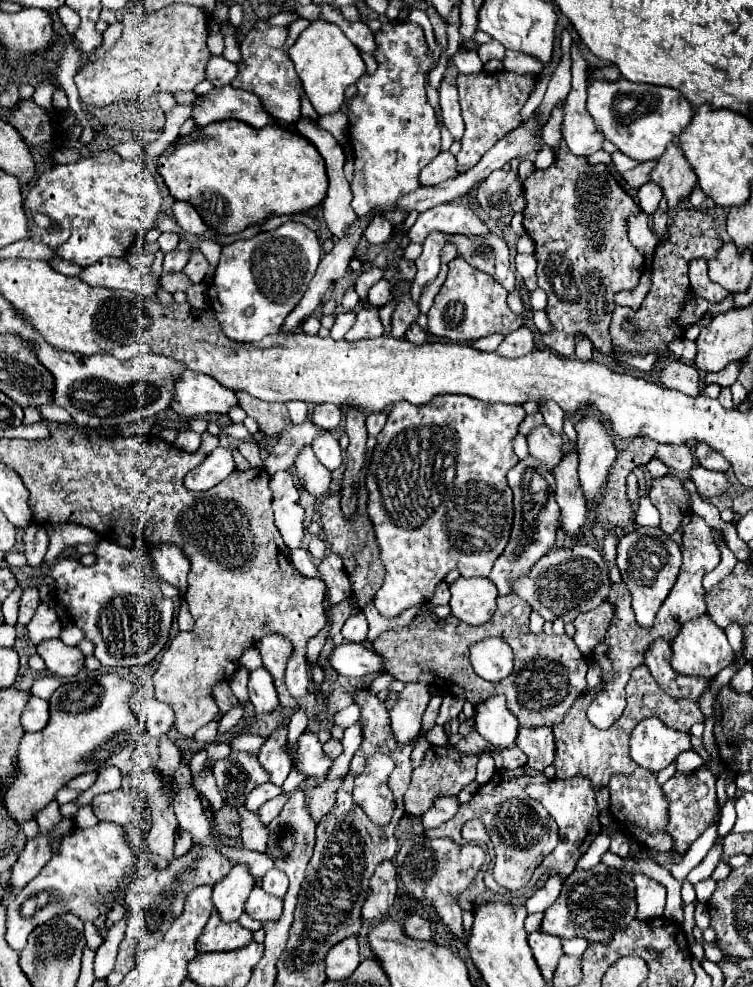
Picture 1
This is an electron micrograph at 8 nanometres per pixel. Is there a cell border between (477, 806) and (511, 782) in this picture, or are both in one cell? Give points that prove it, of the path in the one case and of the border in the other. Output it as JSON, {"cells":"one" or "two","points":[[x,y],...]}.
{"cells":"one","points":[[497,798]]}

